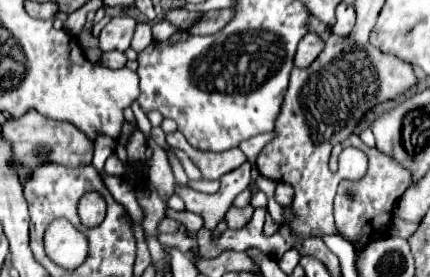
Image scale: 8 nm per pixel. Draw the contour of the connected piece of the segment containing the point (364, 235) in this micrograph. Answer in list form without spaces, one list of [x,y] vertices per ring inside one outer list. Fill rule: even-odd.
[[[350,134],[344,142],[340,142],[332,148],[332,156],[330,156],[330,170],[332,172],[338,170],[338,154],[346,146],[356,146],[362,152],[366,152],[368,172],[360,182],[348,182],[348,180],[340,182],[338,194],[334,198],[334,218],[336,218],[338,234],[354,246],[356,254],[360,254],[364,250],[364,246],[368,246],[368,242],[380,240],[388,234],[388,222],[392,222],[394,202],[396,202],[396,198],[400,198],[404,194],[406,186],[410,186],[412,174],[408,174],[408,170],[404,170],[404,166],[400,166],[394,158],[384,156],[378,148],[368,148],[358,138],[358,134]],[[348,192],[354,192],[354,196],[348,196]]]

